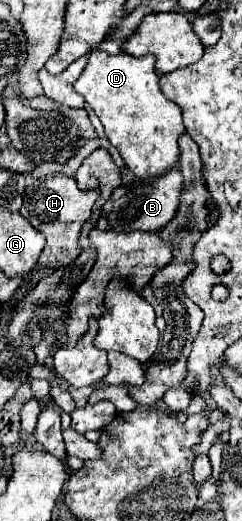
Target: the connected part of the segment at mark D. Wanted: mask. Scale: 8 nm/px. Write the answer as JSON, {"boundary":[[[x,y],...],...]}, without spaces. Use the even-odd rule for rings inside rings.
{"boundary":[[[93,49],[89,53],[87,67],[83,69],[81,77],[75,83],[75,91],[85,97],[85,101],[91,105],[95,115],[101,119],[105,127],[105,135],[109,143],[119,151],[123,157],[125,165],[141,179],[147,177],[159,177],[165,175],[171,167],[177,167],[177,157],[179,157],[179,145],[177,139],[185,133],[183,121],[181,121],[181,109],[173,101],[169,101],[161,89],[159,89],[159,77],[155,73],[155,57],[145,55],[145,57],[131,57],[127,53],[117,53],[109,55],[103,51]]]}

